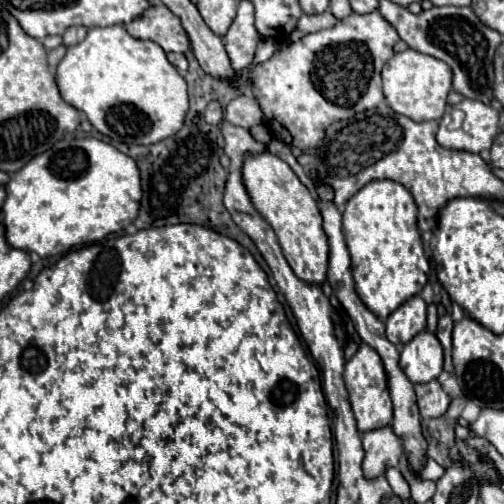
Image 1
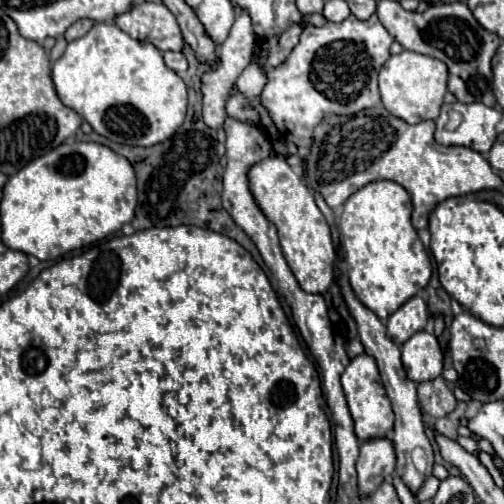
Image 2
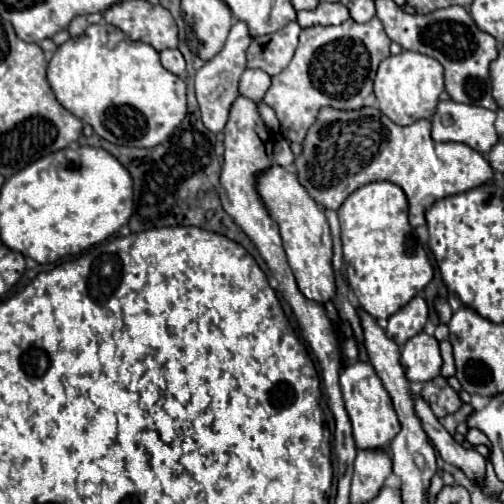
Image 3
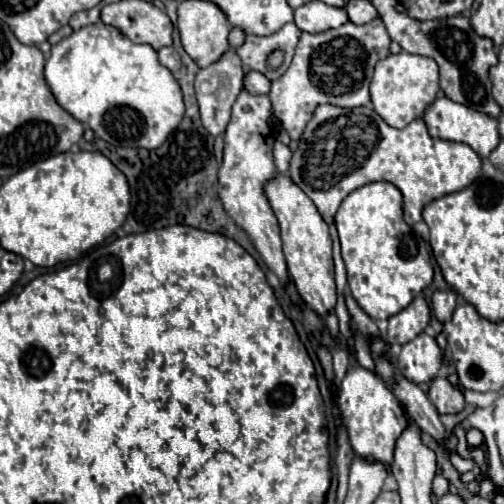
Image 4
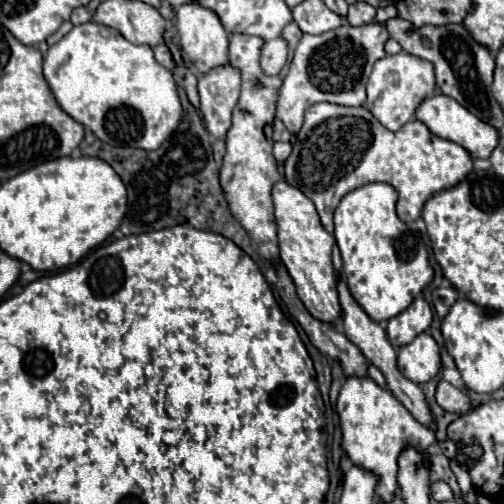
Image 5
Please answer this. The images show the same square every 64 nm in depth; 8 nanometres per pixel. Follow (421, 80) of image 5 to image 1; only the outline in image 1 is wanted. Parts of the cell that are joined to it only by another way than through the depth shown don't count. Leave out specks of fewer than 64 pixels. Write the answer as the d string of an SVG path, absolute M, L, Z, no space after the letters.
M408 48L404 52L394 54L394 58L388 60L388 64L382 70L382 82L384 96L394 112L404 114L416 122L440 120L444 116L448 92L452 90L452 68L434 56Z

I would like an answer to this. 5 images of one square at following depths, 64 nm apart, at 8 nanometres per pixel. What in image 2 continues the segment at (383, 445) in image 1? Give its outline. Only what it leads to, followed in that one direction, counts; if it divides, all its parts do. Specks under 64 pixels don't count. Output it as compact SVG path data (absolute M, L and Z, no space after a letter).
M370 438L360 444L360 458L356 464L360 492L372 492L386 474L396 470L396 450L390 438Z

